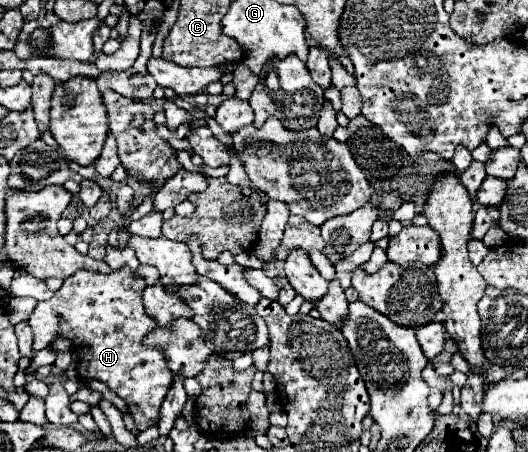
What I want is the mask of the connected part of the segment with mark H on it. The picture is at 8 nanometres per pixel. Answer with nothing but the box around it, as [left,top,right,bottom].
[27,266,175,430]

